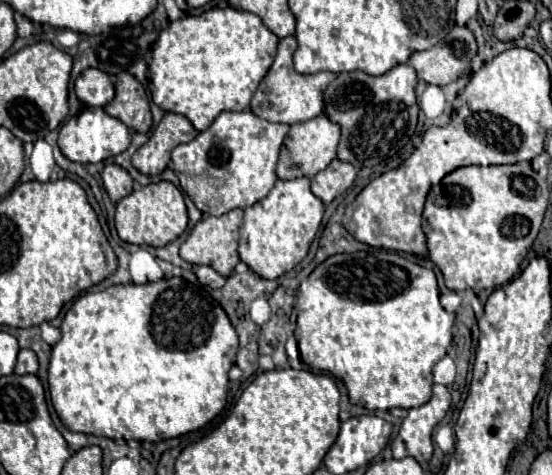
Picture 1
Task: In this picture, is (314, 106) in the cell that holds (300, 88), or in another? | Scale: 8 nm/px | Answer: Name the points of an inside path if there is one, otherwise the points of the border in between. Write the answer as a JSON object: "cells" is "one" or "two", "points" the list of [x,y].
{"cells":"one","points":[[312,95]]}

